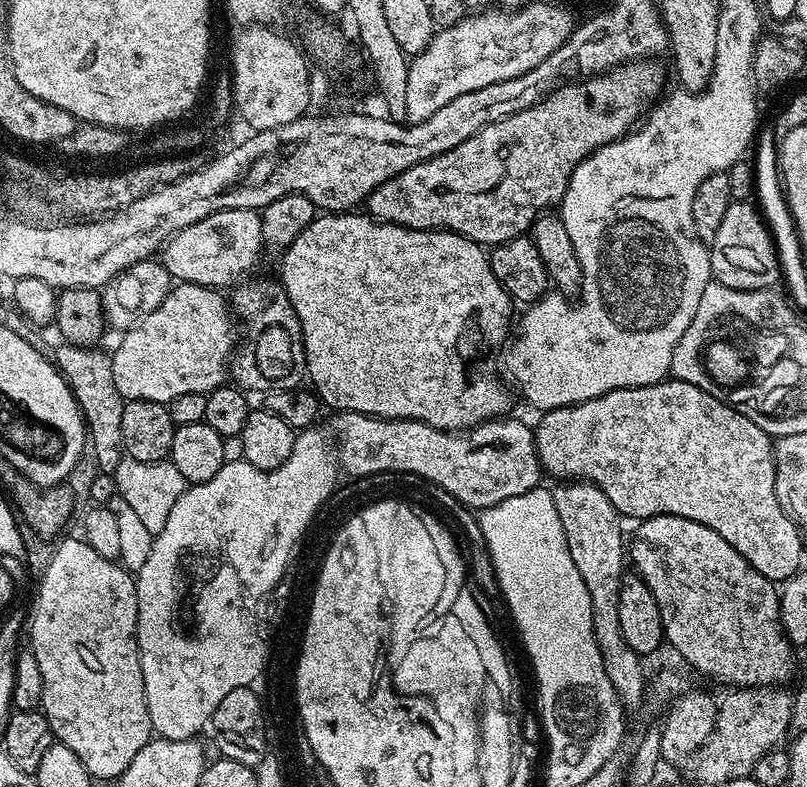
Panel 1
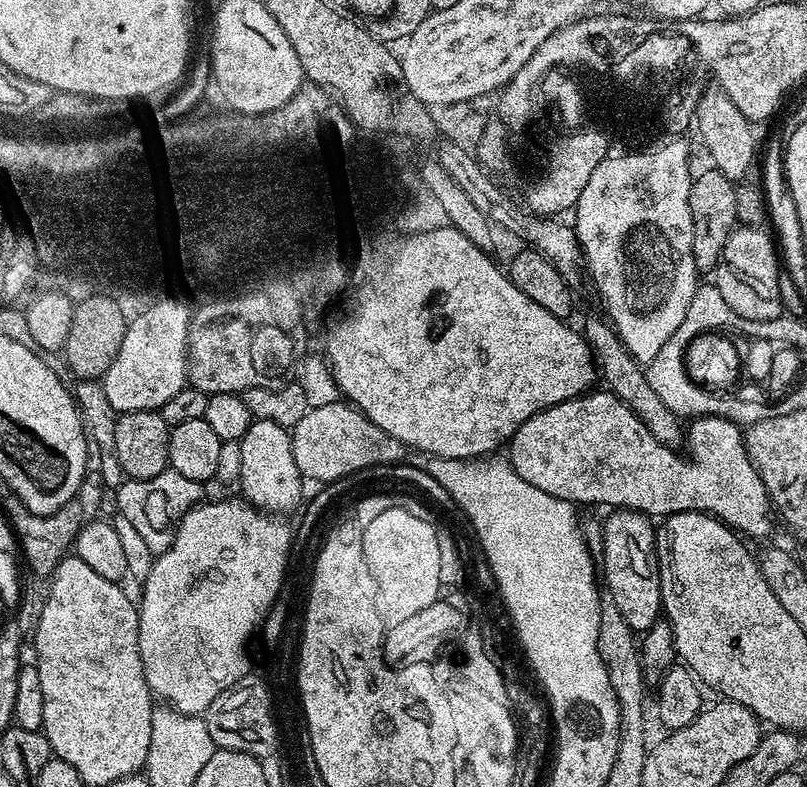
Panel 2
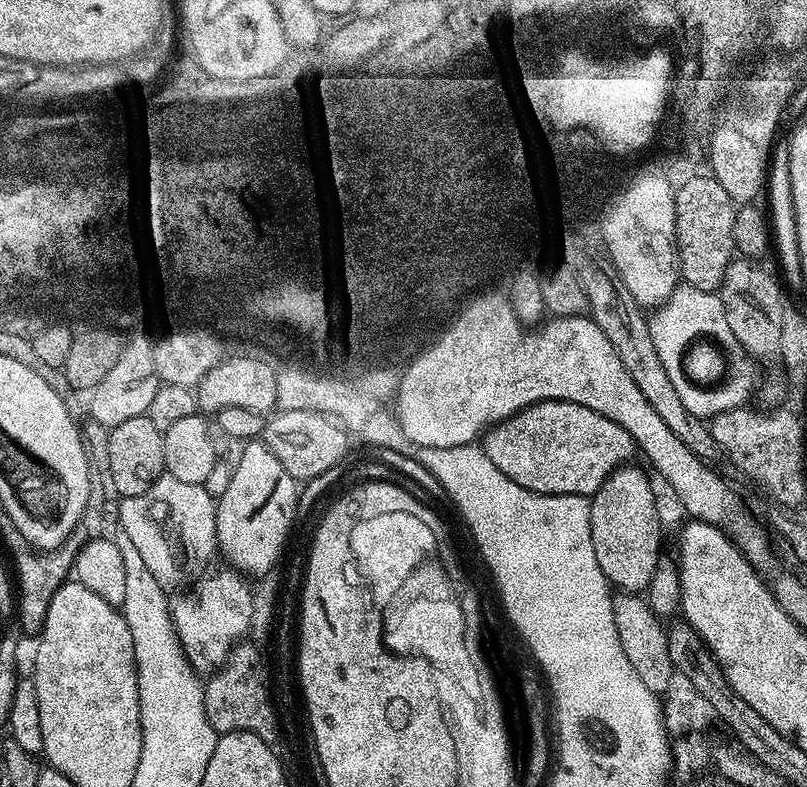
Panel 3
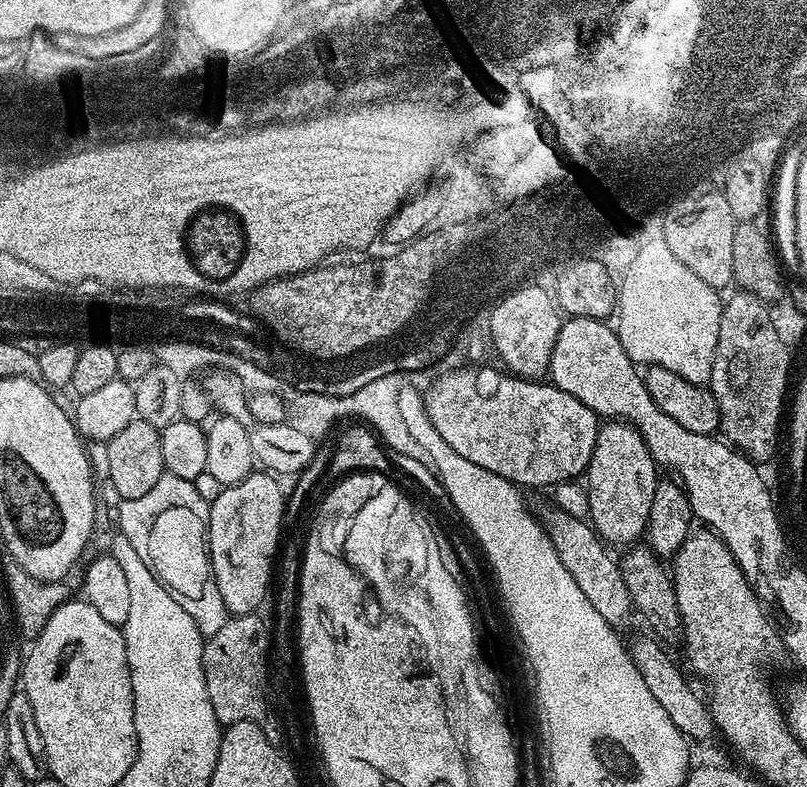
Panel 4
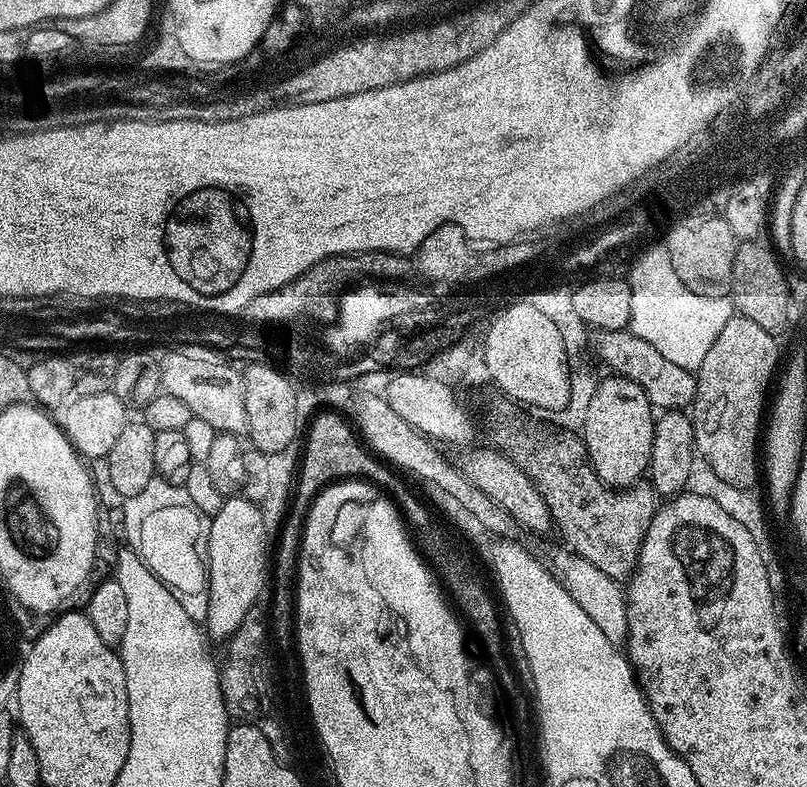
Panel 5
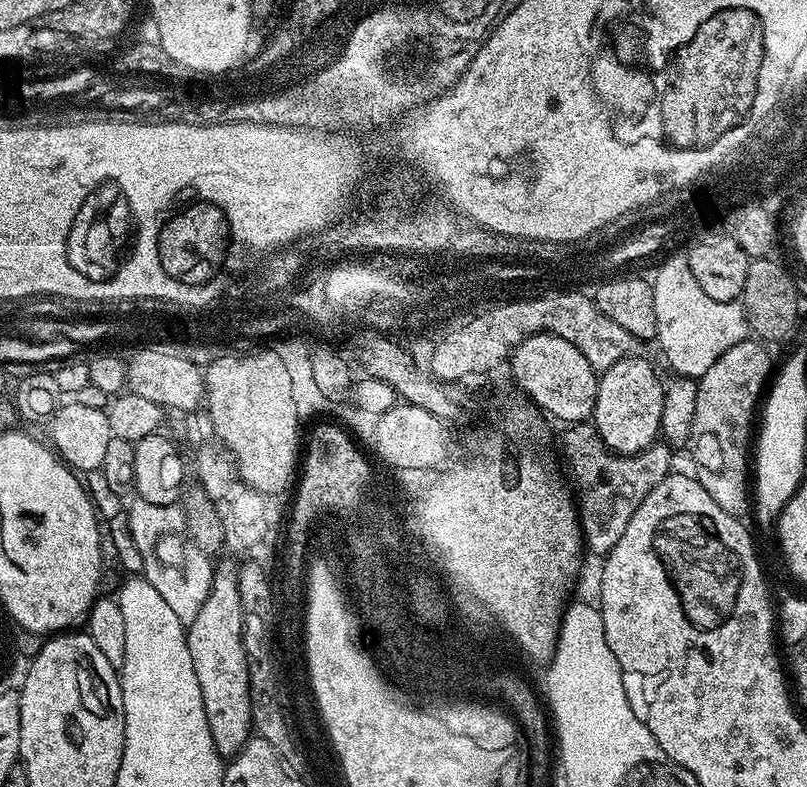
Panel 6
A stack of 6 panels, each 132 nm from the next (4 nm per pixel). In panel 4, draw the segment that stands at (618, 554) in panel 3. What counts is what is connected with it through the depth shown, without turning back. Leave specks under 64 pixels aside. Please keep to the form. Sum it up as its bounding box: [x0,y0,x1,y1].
[586,419,658,545]

